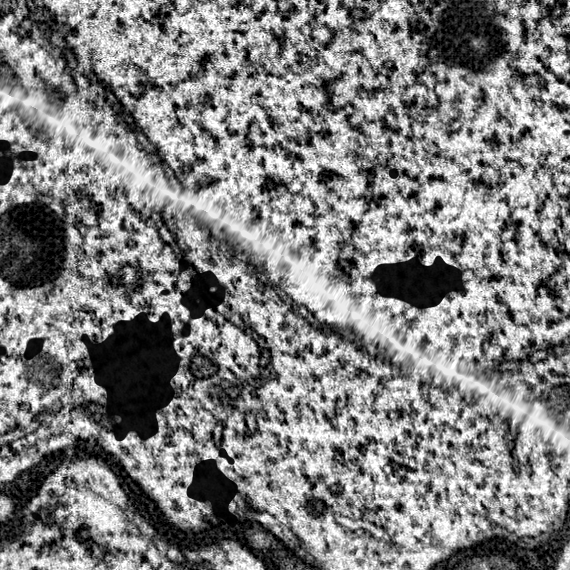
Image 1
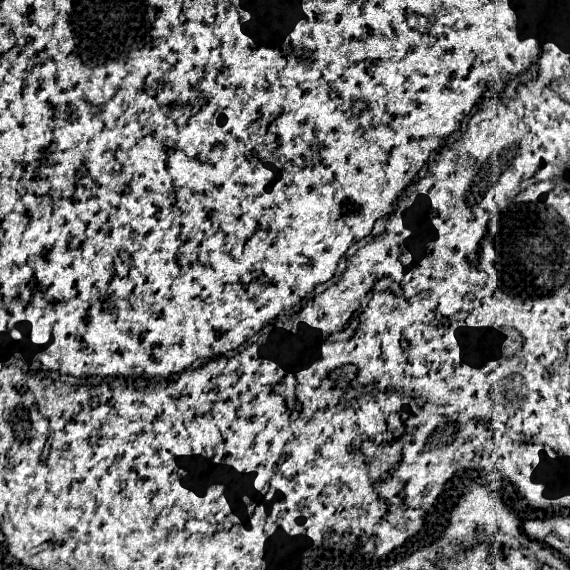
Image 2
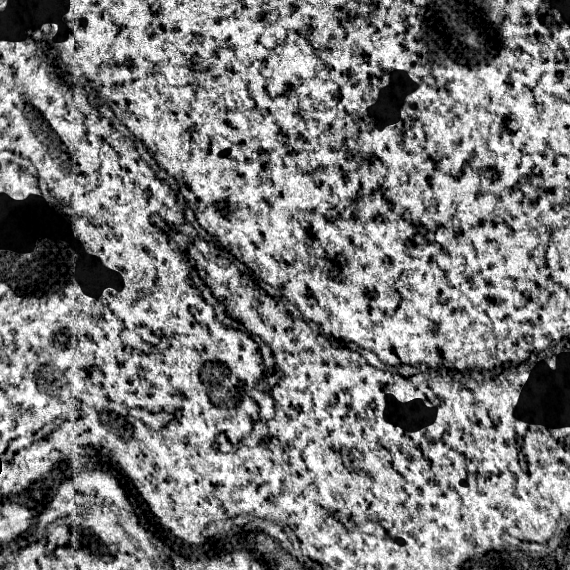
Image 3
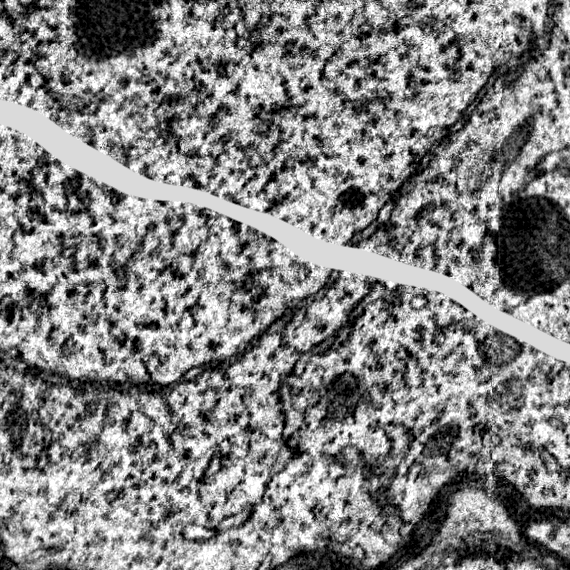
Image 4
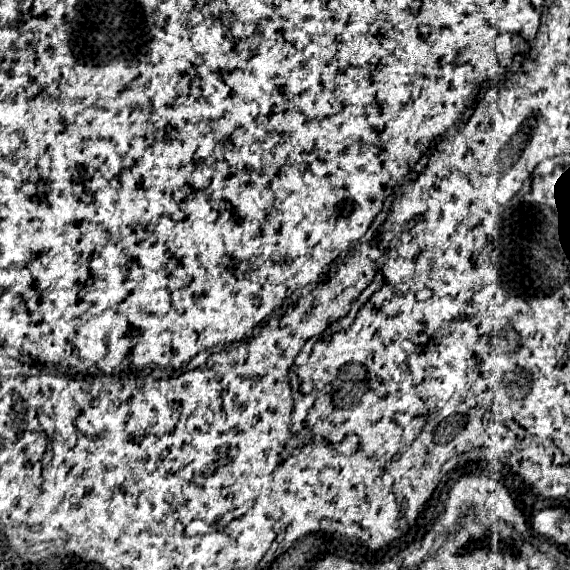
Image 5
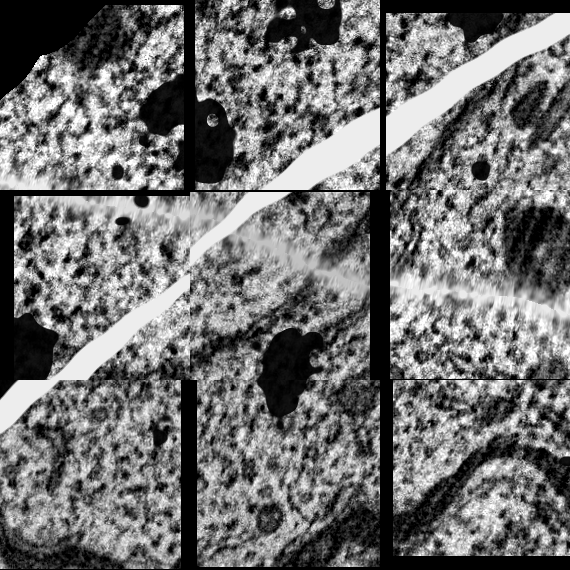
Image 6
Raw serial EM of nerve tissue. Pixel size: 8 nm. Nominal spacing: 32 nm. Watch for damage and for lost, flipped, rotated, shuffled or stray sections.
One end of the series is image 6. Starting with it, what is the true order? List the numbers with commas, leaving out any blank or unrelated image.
6, 1, 3, 5, 4, 2

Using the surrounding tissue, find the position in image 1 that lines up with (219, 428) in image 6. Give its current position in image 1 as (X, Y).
(366, 416)

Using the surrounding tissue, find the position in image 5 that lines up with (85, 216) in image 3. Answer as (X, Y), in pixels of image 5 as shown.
(484, 216)

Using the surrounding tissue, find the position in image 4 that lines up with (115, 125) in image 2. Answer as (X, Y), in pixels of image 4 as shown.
(119, 117)

